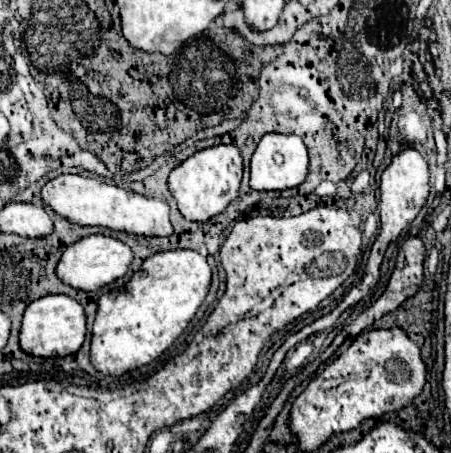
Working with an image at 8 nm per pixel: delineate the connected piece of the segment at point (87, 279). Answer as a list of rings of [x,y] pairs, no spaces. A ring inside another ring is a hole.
[[[93,234],[93,236],[77,240],[63,252],[63,256],[55,268],[55,274],[63,284],[67,284],[71,288],[95,292],[95,290],[115,282],[117,278],[123,278],[127,274],[131,262],[133,262],[133,250],[123,240],[117,240],[113,236]]]

